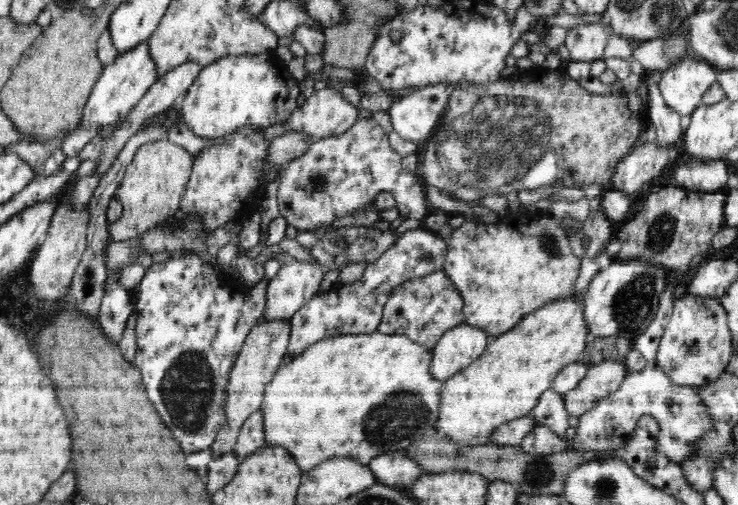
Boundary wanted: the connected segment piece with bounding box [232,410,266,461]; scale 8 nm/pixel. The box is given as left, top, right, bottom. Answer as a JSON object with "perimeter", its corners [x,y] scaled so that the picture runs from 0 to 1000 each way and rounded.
{"perimeter":[[[354,812],[341,816],[328,840],[314,897],[328,913],[339,899],[359,883],[359,859]]]}

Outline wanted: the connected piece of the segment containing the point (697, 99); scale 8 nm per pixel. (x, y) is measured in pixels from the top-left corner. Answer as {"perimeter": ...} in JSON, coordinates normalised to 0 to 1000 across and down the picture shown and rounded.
{"perimeter":[[[923,113],[921,119],[916,119],[916,127],[911,127],[905,139],[896,145],[892,166],[894,186],[898,188],[902,210],[917,222],[928,242],[949,206],[954,184],[967,162],[972,162],[970,149],[973,149],[973,137],[953,117]]]}

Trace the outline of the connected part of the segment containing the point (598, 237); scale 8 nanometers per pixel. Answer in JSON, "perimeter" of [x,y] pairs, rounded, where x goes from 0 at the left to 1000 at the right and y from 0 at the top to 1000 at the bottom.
{"perimeter":[[[812,414],[808,420],[799,420],[797,434],[791,440],[791,451],[789,451],[789,463],[799,475],[797,495],[794,495],[797,513],[808,513],[817,503],[832,465],[829,444],[832,438],[821,430],[818,416]]]}

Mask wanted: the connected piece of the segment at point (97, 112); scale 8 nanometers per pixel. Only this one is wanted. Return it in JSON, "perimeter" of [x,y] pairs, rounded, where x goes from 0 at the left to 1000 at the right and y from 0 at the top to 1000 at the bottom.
{"perimeter":[[[202,79],[191,81],[179,99],[160,107],[153,125],[140,135],[136,154],[119,188],[106,248],[95,255],[95,265],[81,281],[88,309],[103,311],[115,285],[133,269],[136,253],[167,236],[194,194],[201,174],[214,158],[210,121],[206,119],[201,85]]]}

